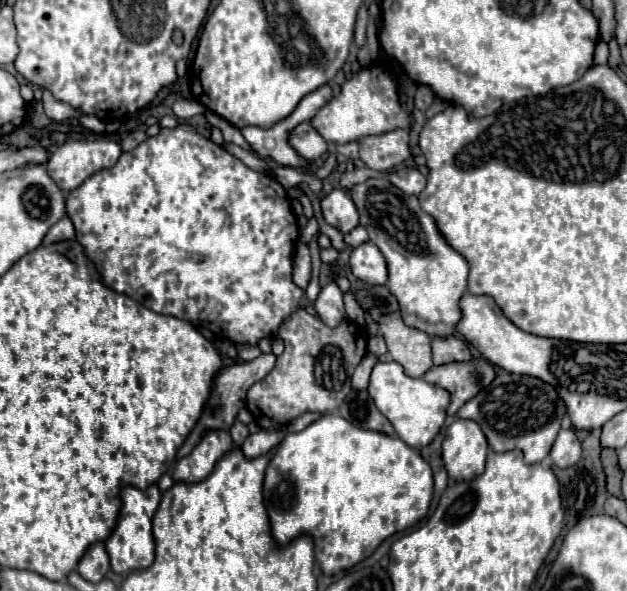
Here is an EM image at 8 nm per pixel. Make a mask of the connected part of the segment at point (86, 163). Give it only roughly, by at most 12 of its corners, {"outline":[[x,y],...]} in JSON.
{"outline":[[68,140],[48,160],[64,192],[120,158],[118,142]]}

